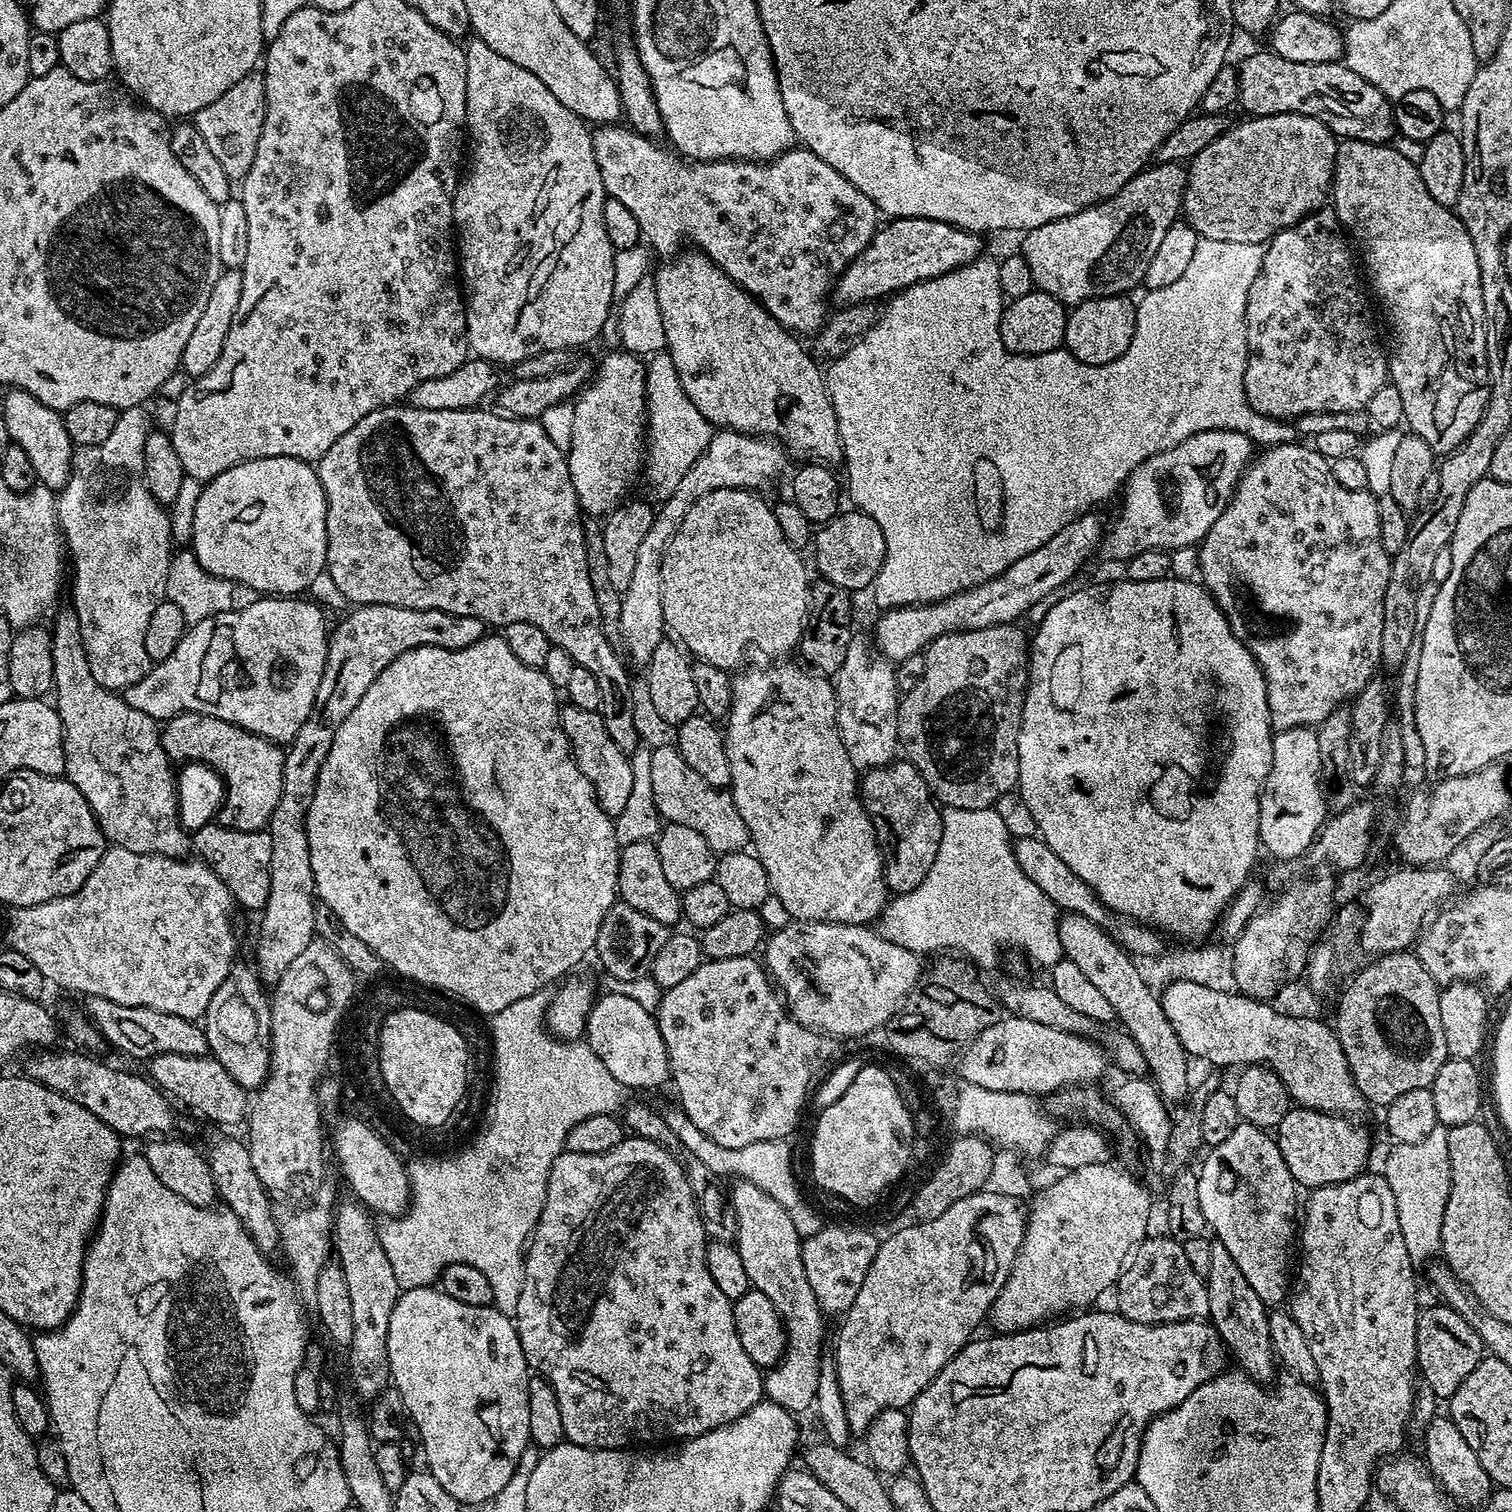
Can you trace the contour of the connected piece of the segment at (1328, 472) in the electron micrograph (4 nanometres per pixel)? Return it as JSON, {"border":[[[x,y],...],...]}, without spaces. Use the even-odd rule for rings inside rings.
{"border":[[[1303,443],[1273,444],[1265,447],[1261,451],[1264,453],[1261,456],[1259,453],[1240,475],[1226,510],[1222,510],[1218,522],[1210,526],[1210,530],[1198,545],[1199,579],[1222,610],[1226,622],[1230,622],[1236,637],[1258,662],[1266,682],[1268,715],[1273,729],[1276,730],[1312,728],[1321,724],[1326,717],[1334,714],[1334,710],[1345,707],[1350,698],[1356,697],[1377,675],[1376,667],[1379,669],[1382,664],[1382,602],[1386,598],[1386,582],[1392,569],[1391,559],[1382,546],[1382,530],[1378,530],[1377,497],[1367,490],[1346,490],[1346,486],[1338,486],[1338,478],[1334,478],[1330,461],[1318,454],[1315,447],[1308,445],[1307,448]]]}

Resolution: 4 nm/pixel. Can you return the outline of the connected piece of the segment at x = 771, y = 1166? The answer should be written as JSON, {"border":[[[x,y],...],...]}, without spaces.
{"border":[[[683,1110],[675,1111],[667,1113],[666,1119],[670,1130],[674,1130],[679,1147],[681,1149],[684,1147],[688,1156],[698,1158],[698,1162],[702,1162],[702,1166],[709,1168],[712,1175],[717,1178],[734,1176],[733,1178],[737,1181],[753,1183],[754,1186],[758,1186],[759,1190],[770,1194],[775,1202],[780,1202],[789,1212],[800,1237],[810,1237],[821,1228],[822,1220],[819,1214],[804,1201],[804,1196],[800,1193],[799,1186],[796,1185],[796,1176],[792,1173],[792,1148],[788,1145],[787,1139],[763,1140],[741,1148],[718,1146],[718,1142],[706,1138],[706,1134],[702,1134],[702,1130],[698,1130],[698,1126],[690,1122],[690,1118]]]}

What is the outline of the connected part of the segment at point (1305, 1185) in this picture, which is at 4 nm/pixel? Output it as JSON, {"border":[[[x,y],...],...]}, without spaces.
{"border":[[[1289,1107],[1286,1118],[1274,1130],[1274,1139],[1290,1174],[1296,1179],[1301,1189],[1311,1190],[1330,1186],[1338,1182],[1346,1182],[1350,1178],[1361,1175],[1368,1164],[1368,1151],[1372,1144],[1368,1141],[1368,1132],[1360,1124],[1355,1124],[1355,1119],[1344,1114],[1334,1112],[1319,1112],[1313,1108]]]}

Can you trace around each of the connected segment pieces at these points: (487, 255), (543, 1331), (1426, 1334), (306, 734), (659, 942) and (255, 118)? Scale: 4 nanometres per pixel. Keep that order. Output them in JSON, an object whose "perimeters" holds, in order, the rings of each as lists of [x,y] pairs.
{"perimeters":[[[[475,38],[467,41],[464,48],[464,57],[466,58],[466,136],[470,141],[470,156],[472,152],[472,161],[467,161],[466,171],[461,175],[460,183],[456,186],[456,193],[452,199],[452,218],[454,221],[454,232],[458,237],[458,272],[462,277],[462,288],[466,293],[466,330],[468,331],[468,347],[473,357],[488,361],[493,366],[511,366],[517,364],[522,358],[530,358],[542,354],[546,350],[573,350],[572,348],[580,348],[583,344],[588,344],[600,331],[604,328],[604,323],[608,320],[608,315],[613,315],[614,300],[612,304],[612,295],[616,292],[616,259],[617,253],[612,247],[609,236],[606,234],[606,222],[602,222],[602,206],[606,199],[606,193],[602,186],[602,174],[598,174],[598,161],[594,159],[594,146],[592,145],[592,132],[589,125],[578,114],[574,114],[570,110],[566,110],[566,106],[562,106],[562,102],[558,102],[558,98],[554,98],[554,94],[550,94],[550,90],[546,90],[546,82],[541,82],[535,74],[530,74],[530,70],[522,70],[522,66],[517,66],[514,62],[510,62],[507,58],[502,58],[502,54],[497,54],[495,50],[490,50],[490,46],[486,46],[486,42]]],[[[629,1135],[622,1142],[618,1142],[618,1146],[614,1146],[614,1150],[604,1152],[603,1154],[574,1154],[570,1151],[563,1151],[558,1158],[554,1158],[554,1166],[550,1166],[550,1178],[546,1186],[546,1192],[570,1192],[570,1210],[548,1210],[548,1207],[542,1206],[542,1214],[540,1220],[536,1224],[536,1230],[530,1237],[530,1243],[526,1248],[524,1258],[524,1281],[522,1282],[522,1298],[518,1298],[518,1310],[514,1317],[516,1333],[522,1342],[522,1354],[526,1358],[529,1369],[537,1377],[547,1380],[549,1386],[554,1390],[554,1394],[558,1398],[558,1411],[562,1414],[562,1430],[564,1431],[565,1441],[569,1444],[577,1444],[578,1446],[586,1446],[587,1448],[627,1448],[636,1446],[639,1440],[660,1440],[669,1432],[672,1436],[680,1436],[676,1438],[691,1438],[701,1436],[710,1430],[714,1430],[723,1424],[734,1422],[742,1414],[750,1411],[755,1404],[765,1399],[764,1379],[765,1373],[750,1358],[750,1354],[746,1354],[746,1350],[742,1346],[742,1338],[738,1338],[736,1327],[734,1326],[734,1314],[732,1313],[733,1301],[726,1298],[726,1294],[722,1294],[722,1290],[718,1290],[718,1285],[714,1283],[714,1278],[710,1278],[710,1270],[706,1268],[706,1250],[708,1249],[708,1241],[710,1237],[706,1234],[706,1230],[702,1226],[702,1218],[700,1211],[696,1205],[696,1196],[692,1192],[692,1187],[688,1181],[688,1173],[684,1170],[684,1165],[678,1159],[672,1157],[673,1153],[665,1148],[663,1144],[656,1140],[647,1140],[641,1136]]],[[[1437,1302],[1433,1308],[1428,1308],[1419,1313],[1416,1318],[1416,1367],[1423,1383],[1434,1390],[1437,1401],[1447,1402],[1451,1400],[1454,1390],[1462,1386],[1465,1380],[1478,1366],[1478,1362],[1484,1359],[1486,1349],[1482,1338],[1462,1318],[1460,1312],[1455,1312],[1443,1302]]],[[[362,604],[351,609],[352,613],[328,637],[328,657],[322,670],[322,682],[318,682],[318,694],[302,730],[287,745],[282,766],[282,794],[278,806],[270,818],[267,831],[270,834],[270,898],[262,910],[260,937],[256,940],[256,964],[258,975],[265,985],[276,985],[287,966],[306,949],[316,936],[314,914],[318,897],[314,870],[310,870],[310,842],[306,842],[306,818],[310,810],[310,798],[314,798],[314,786],[318,786],[318,774],[322,774],[322,762],[330,754],[334,734],[338,726],[346,722],[350,710],[362,702],[362,694],[374,686],[374,678],[394,662],[406,650],[422,646],[438,646],[458,650],[474,646],[486,634],[486,626],[478,618],[466,618],[446,614],[442,610],[410,610],[402,606]]],[[[617,902],[606,914],[602,930],[598,930],[594,956],[600,959],[607,975],[618,979],[638,979],[649,975],[658,950],[666,946],[669,935],[669,925],[654,922],[650,914],[642,914],[642,910],[634,910],[626,903]]],[[[263,71],[246,74],[239,82],[234,82],[222,98],[202,106],[194,117],[198,134],[210,146],[210,151],[218,158],[222,170],[234,182],[243,181],[244,175],[254,163],[254,153],[258,151],[258,137],[262,134],[262,122],[266,118],[266,82]]]]}

